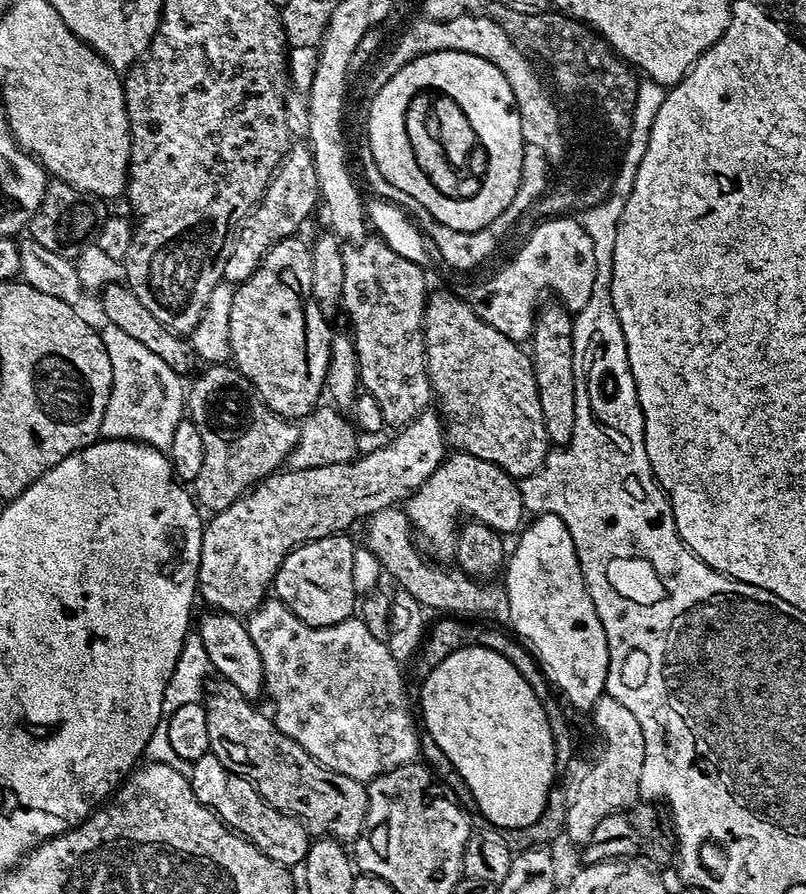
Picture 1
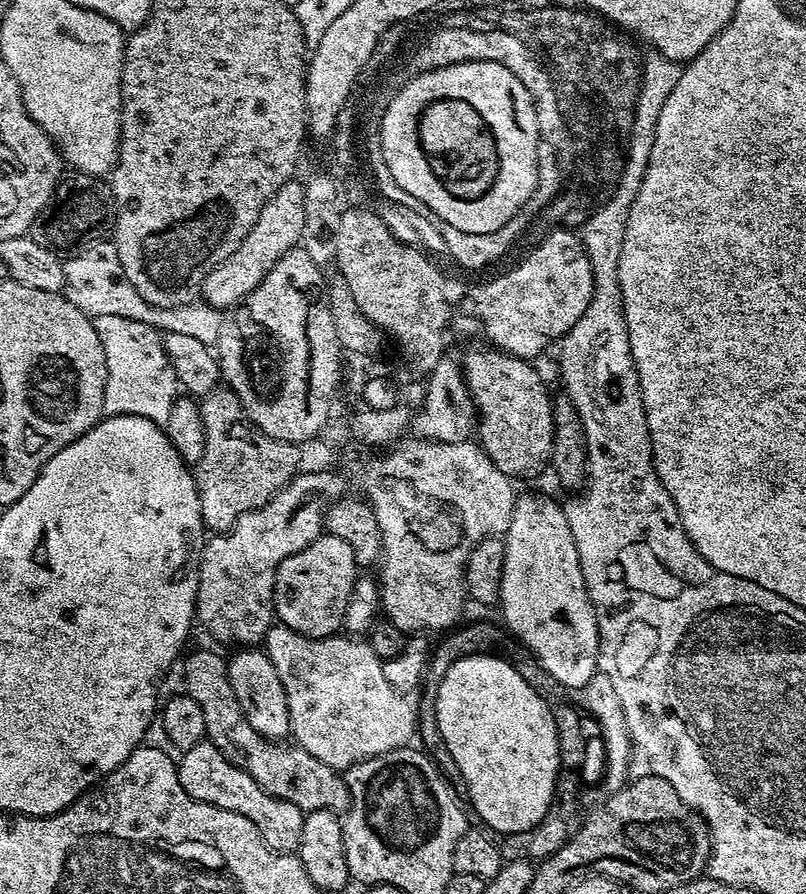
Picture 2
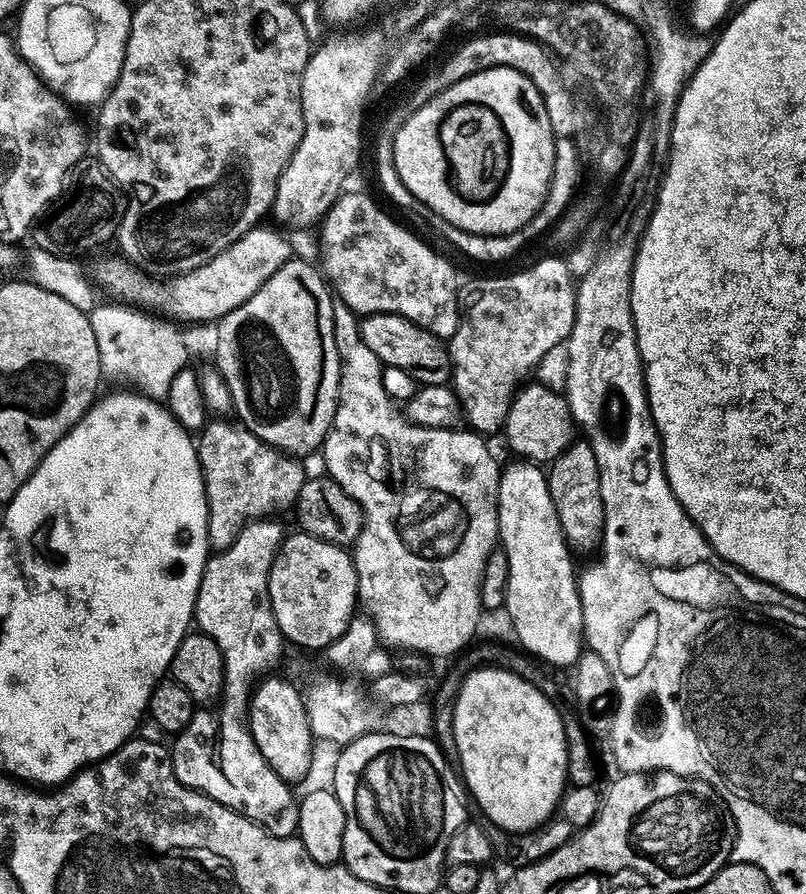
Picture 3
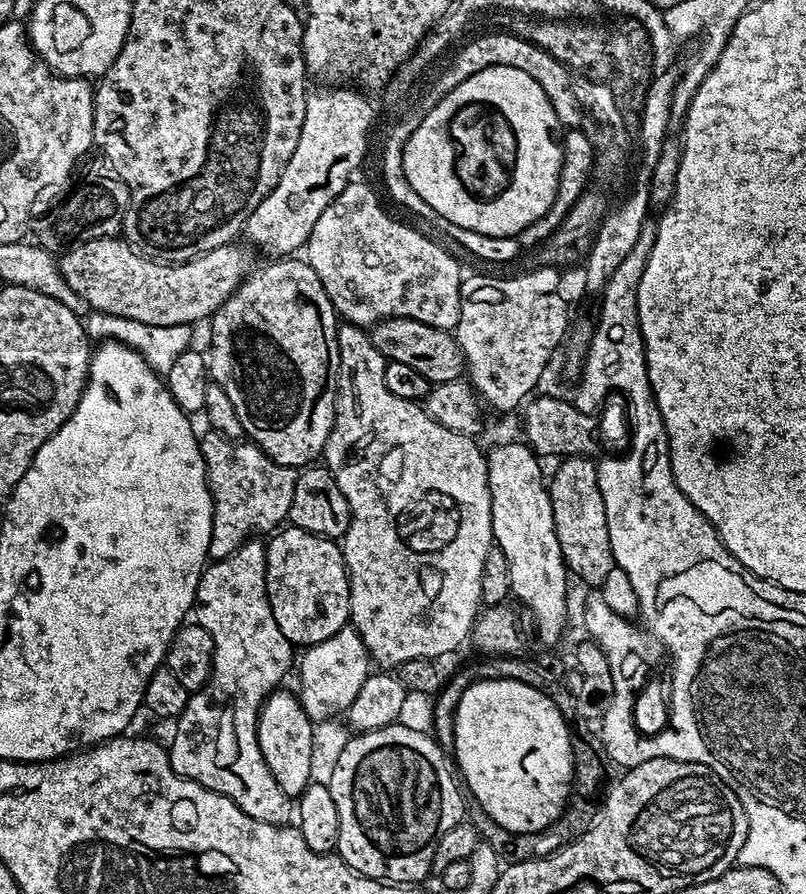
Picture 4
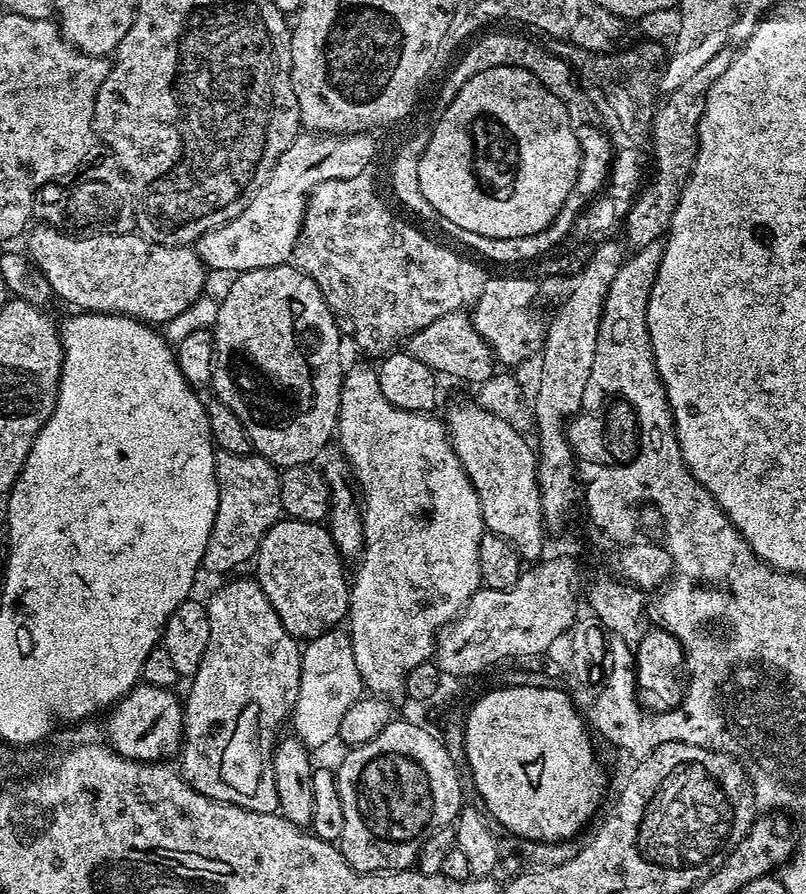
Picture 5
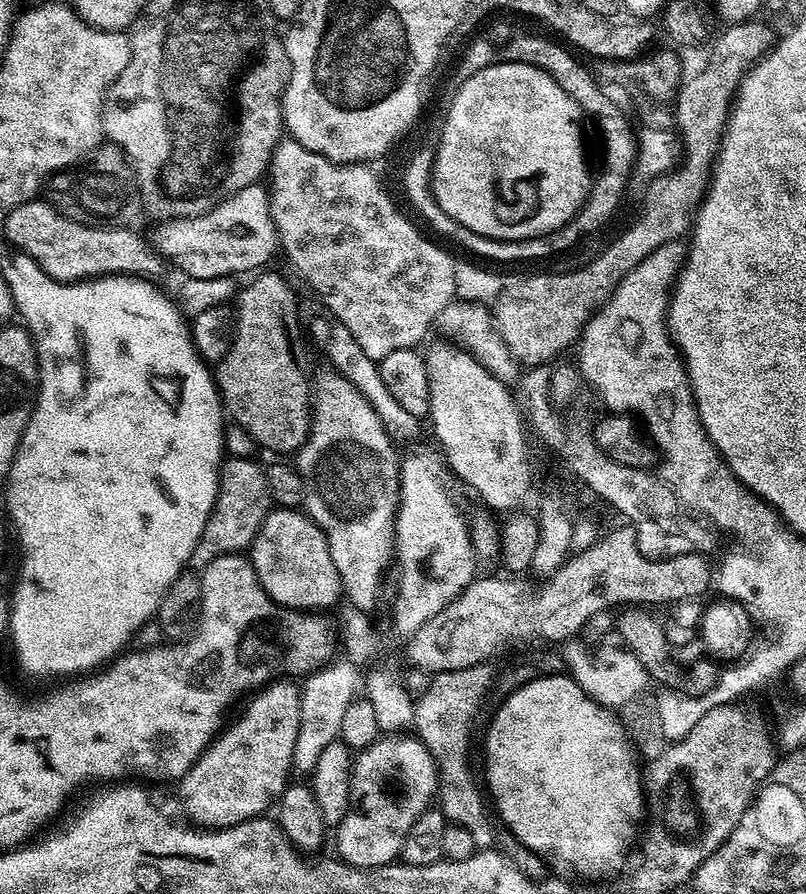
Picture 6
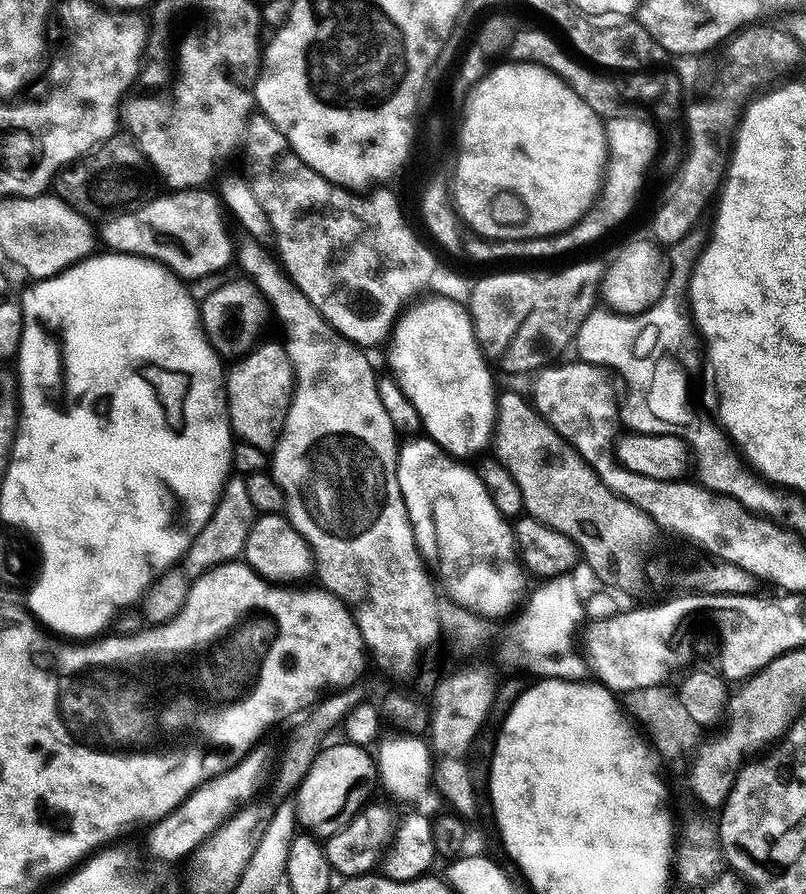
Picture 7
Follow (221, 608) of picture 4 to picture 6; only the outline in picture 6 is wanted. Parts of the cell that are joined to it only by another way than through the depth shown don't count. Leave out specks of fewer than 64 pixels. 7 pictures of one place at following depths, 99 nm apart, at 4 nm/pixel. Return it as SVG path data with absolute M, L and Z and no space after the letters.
M276 683L261 687L249 699L253 700L245 706L244 713L217 735L208 749L200 755L198 762L194 762L194 766L185 774L184 779L179 781L178 788L181 798L184 799L184 812L192 816L193 825L204 830L219 830L234 828L246 820L263 817L267 813L264 811L268 807L271 809L288 787L288 772L293 771L294 738L298 738L300 725L300 688L297 685Z

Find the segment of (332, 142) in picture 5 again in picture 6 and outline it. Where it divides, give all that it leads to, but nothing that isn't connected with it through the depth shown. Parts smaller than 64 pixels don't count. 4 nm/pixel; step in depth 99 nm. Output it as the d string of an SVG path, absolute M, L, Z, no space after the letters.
M257 182L238 190L201 216L157 223L150 235L152 247L190 280L239 277L240 272L252 274L263 269L263 264L278 252L278 237L268 209L268 192L262 185Z

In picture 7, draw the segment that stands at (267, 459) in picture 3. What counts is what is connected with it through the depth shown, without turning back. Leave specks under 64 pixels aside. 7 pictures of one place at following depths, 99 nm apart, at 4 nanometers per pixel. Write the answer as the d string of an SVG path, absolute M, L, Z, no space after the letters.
M239 474L229 475L214 506L214 514L210 514L206 526L202 526L202 530L196 535L184 555L182 567L189 577L198 577L204 572L209 572L211 568L218 567L219 564L226 564L243 557L246 538L254 526L257 515L254 502L250 502L250 493L246 490L244 477Z

